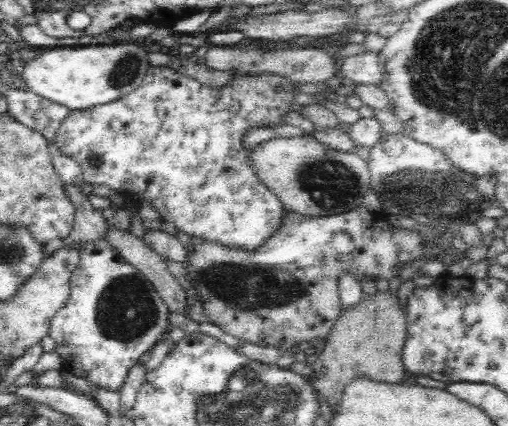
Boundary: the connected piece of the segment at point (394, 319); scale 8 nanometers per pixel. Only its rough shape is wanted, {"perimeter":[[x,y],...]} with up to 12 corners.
{"perimeter":[[389,290],[340,309],[307,380],[329,405],[359,376],[399,383],[406,313]]}

